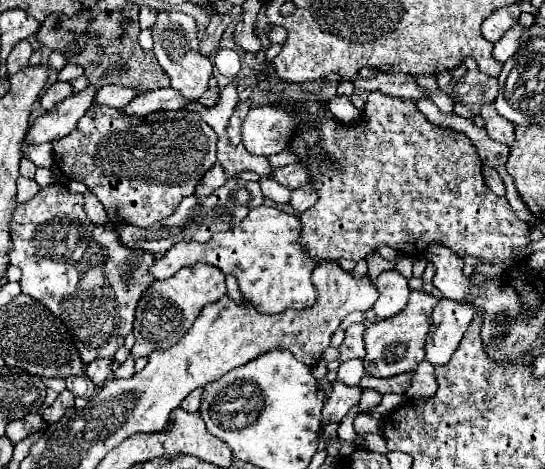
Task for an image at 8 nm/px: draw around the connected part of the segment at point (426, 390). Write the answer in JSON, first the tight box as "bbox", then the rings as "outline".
{"bbox":[408,361,436,399],"outline":[[[422,361],[416,369],[416,383],[408,389],[408,397],[420,399],[420,397],[432,397],[436,393],[436,379],[434,379],[434,367],[430,367],[430,361]]]}

